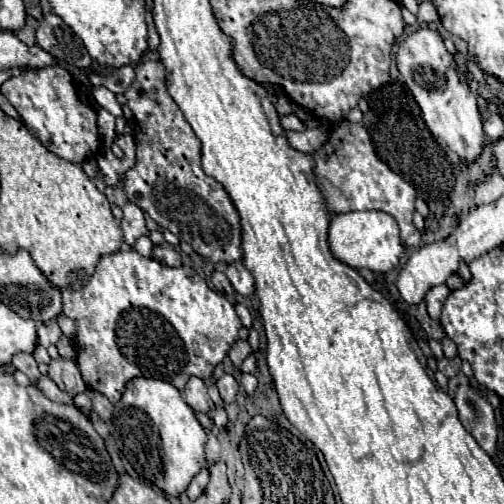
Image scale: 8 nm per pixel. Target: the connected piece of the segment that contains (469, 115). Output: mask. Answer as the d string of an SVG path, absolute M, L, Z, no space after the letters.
M422 26L420 30L412 32L398 48L396 66L404 76L406 86L410 88L412 96L416 98L424 122L434 134L436 140L446 142L446 146L460 156L466 164L474 162L484 146L484 132L482 120L476 106L476 96L468 88L468 80L460 74L452 54L446 50L438 32Z

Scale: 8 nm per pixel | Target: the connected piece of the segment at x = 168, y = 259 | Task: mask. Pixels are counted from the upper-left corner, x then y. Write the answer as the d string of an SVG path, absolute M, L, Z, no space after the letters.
M154 246L154 254L152 254L158 262L162 262L164 266L180 266L182 264L182 256L172 248L172 246Z

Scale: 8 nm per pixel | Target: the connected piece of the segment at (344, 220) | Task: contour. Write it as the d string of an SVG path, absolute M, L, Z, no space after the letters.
M364 210L364 212L346 212L336 214L330 220L328 228L328 242L330 252L336 260L342 264L348 264L354 270L372 270L378 274L386 274L394 270L404 254L402 240L398 236L398 224L392 216L376 210Z

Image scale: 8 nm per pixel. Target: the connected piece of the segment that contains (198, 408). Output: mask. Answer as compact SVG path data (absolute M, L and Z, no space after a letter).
M190 378L184 392L182 392L186 404L194 410L194 412L210 412L212 408L212 402L210 402L210 396L208 396L208 388L204 384L202 378Z

